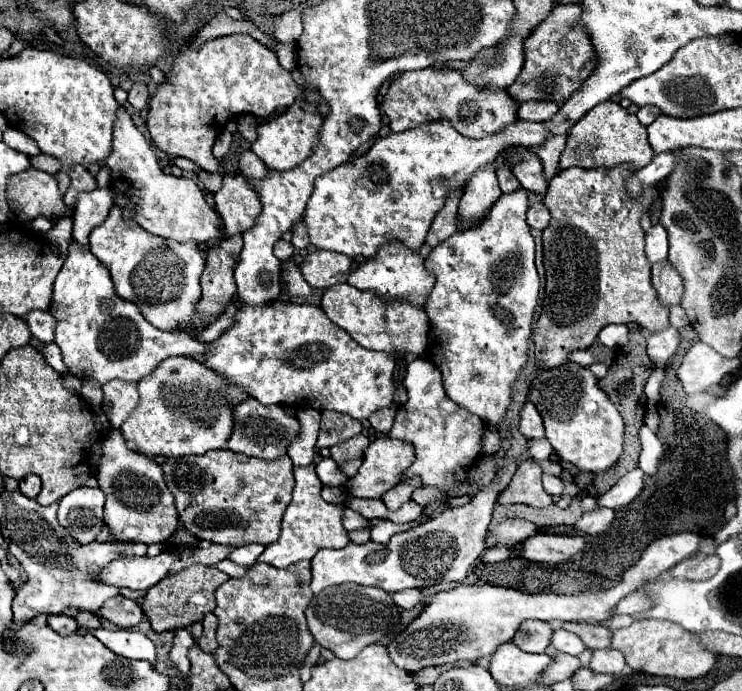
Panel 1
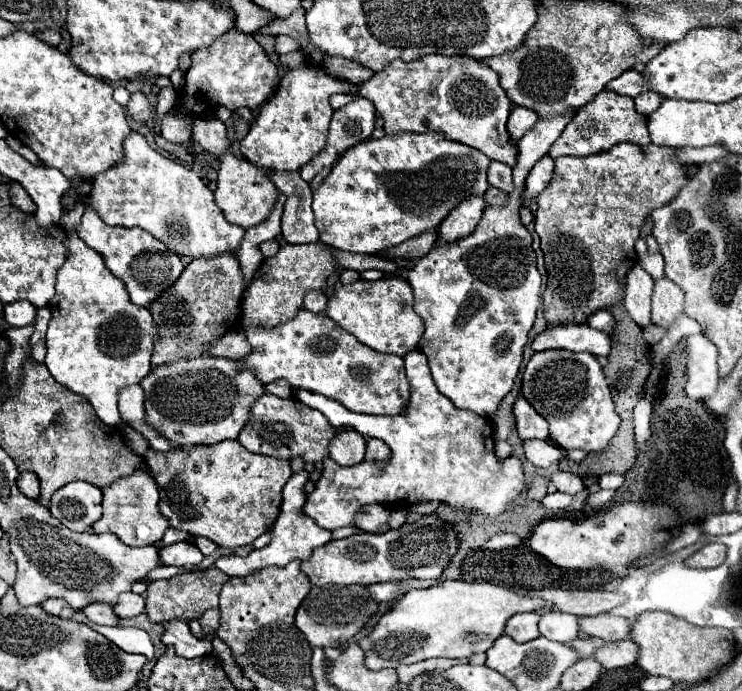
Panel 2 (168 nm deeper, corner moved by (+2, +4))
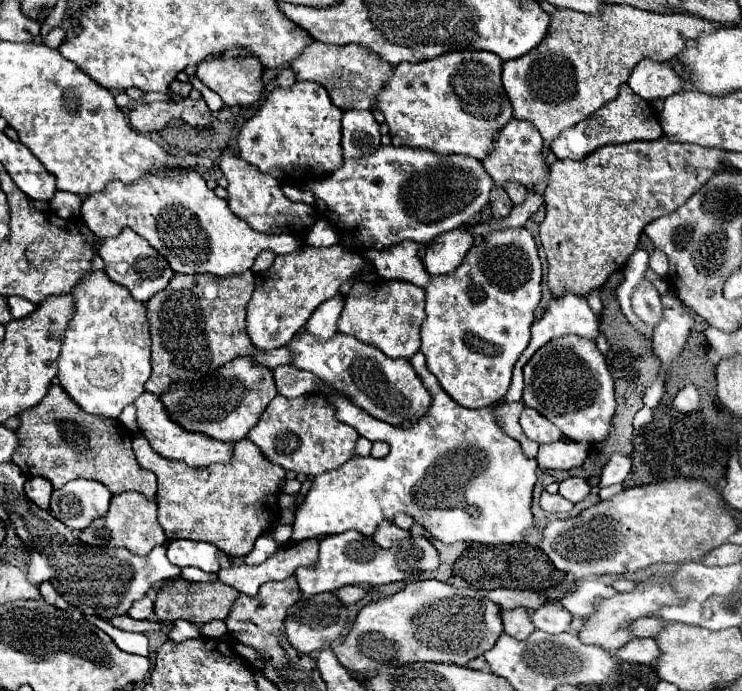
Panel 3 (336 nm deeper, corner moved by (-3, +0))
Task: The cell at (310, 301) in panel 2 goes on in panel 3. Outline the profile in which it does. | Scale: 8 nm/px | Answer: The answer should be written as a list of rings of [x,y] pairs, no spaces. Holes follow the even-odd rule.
[[[338,293],[332,299],[328,299],[316,307],[316,311],[312,313],[312,317],[308,319],[304,329],[320,339],[332,337],[336,333],[336,321],[342,313],[342,307],[344,307],[344,295]]]

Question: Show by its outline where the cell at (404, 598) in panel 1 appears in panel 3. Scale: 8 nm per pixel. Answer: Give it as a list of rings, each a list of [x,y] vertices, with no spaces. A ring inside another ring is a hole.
[[[342,587],[338,591],[334,591],[342,603],[358,603],[362,601],[366,595],[368,595],[368,589],[362,589],[362,587]]]

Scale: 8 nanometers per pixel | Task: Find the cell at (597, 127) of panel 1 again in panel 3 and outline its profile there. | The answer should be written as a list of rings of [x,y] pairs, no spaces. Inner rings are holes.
[[[624,83],[620,87],[620,93],[616,99],[602,105],[602,109],[594,111],[584,121],[576,123],[570,129],[564,129],[550,145],[552,153],[558,159],[584,159],[592,151],[604,147],[604,145],[618,145],[618,143],[630,143],[630,141],[656,141],[662,137],[662,129],[658,127],[658,115],[652,111],[648,101],[638,99],[634,91]]]

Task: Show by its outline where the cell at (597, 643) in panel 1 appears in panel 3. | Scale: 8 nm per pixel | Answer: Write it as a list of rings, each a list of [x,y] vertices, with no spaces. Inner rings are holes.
[[[640,617],[634,623],[630,623],[628,631],[632,633],[632,637],[654,637],[658,635],[660,627],[664,627],[664,619],[658,617]]]

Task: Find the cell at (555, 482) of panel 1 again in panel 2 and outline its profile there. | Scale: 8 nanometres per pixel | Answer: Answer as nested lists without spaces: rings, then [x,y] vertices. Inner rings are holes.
[[[559,471],[557,475],[553,475],[553,485],[557,487],[557,491],[561,493],[567,493],[567,495],[577,495],[579,491],[585,489],[583,485],[583,479],[573,475],[573,473],[565,473],[565,471]]]

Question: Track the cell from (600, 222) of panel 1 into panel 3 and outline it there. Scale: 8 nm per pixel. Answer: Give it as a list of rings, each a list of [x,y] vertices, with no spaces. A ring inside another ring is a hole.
[[[660,137],[656,141],[634,141],[628,145],[606,145],[606,147],[600,147],[598,151],[590,153],[582,161],[554,161],[550,165],[550,177],[548,177],[548,185],[544,191],[546,219],[540,223],[540,241],[542,241],[542,247],[546,251],[546,259],[548,259],[548,287],[550,287],[552,295],[556,299],[560,299],[562,295],[568,295],[568,293],[578,295],[578,297],[588,297],[592,291],[600,289],[614,271],[620,271],[626,265],[626,261],[630,259],[630,255],[638,247],[638,241],[640,241],[644,227],[650,221],[676,211],[680,205],[684,205],[694,195],[694,191],[698,191],[712,175],[716,175],[724,167],[722,155],[724,155],[722,149],[708,149],[708,147],[698,147],[698,145],[690,145],[690,143],[686,143],[686,145],[684,143],[670,143],[666,137]]]

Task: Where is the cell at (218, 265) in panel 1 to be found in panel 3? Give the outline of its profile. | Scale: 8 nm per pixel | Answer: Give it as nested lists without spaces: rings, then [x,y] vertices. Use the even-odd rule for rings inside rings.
[[[244,271],[242,275],[228,275],[226,279],[218,279],[216,275],[176,275],[168,287],[162,291],[162,293],[156,293],[148,303],[146,303],[146,309],[148,309],[148,321],[150,321],[150,333],[152,333],[152,377],[146,381],[146,391],[154,393],[154,395],[160,395],[160,393],[166,393],[170,389],[172,383],[176,381],[190,381],[190,379],[198,379],[218,367],[222,367],[224,363],[240,357],[240,355],[246,355],[252,351],[252,341],[250,337],[246,335],[246,305],[252,297],[252,291],[254,291],[254,273],[252,271]]]

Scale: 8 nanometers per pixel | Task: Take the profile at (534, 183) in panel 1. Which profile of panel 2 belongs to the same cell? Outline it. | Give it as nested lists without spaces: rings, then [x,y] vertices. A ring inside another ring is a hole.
[[[427,55],[409,63],[395,59],[361,83],[357,95],[375,105],[385,121],[383,129],[387,135],[439,131],[447,139],[469,145],[493,161],[515,165],[517,149],[505,129],[513,105],[499,85],[499,75],[473,57]]]

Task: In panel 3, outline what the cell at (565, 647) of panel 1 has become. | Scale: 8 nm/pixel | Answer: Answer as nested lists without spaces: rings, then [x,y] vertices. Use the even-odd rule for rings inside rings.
[[[546,605],[546,607],[540,607],[540,609],[532,611],[532,621],[534,621],[536,629],[540,629],[540,631],[566,633],[566,631],[570,631],[572,615],[564,607]]]

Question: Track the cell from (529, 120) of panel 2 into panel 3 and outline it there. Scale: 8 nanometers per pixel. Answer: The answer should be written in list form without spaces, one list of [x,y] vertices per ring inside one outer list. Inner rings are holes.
[[[512,119],[504,127],[504,131],[498,135],[498,139],[494,141],[492,155],[488,155],[482,161],[482,165],[486,167],[486,171],[494,179],[496,187],[504,187],[508,181],[522,183],[528,189],[532,189],[536,185],[542,185],[542,181],[544,181],[546,173],[548,173],[548,167],[546,167],[546,161],[544,161],[542,137],[538,135],[538,129],[530,121]]]

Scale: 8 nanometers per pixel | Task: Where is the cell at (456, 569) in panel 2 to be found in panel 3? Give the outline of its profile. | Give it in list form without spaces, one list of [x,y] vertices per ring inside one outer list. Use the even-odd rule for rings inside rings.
[[[516,543],[516,545],[470,545],[458,561],[452,565],[452,571],[466,579],[470,587],[474,589],[498,589],[498,587],[508,587],[508,589],[532,589],[532,591],[546,591],[566,579],[566,573],[558,571],[550,559],[538,549],[528,543]],[[464,557],[464,561],[460,561]],[[464,563],[464,565],[460,565]]]

